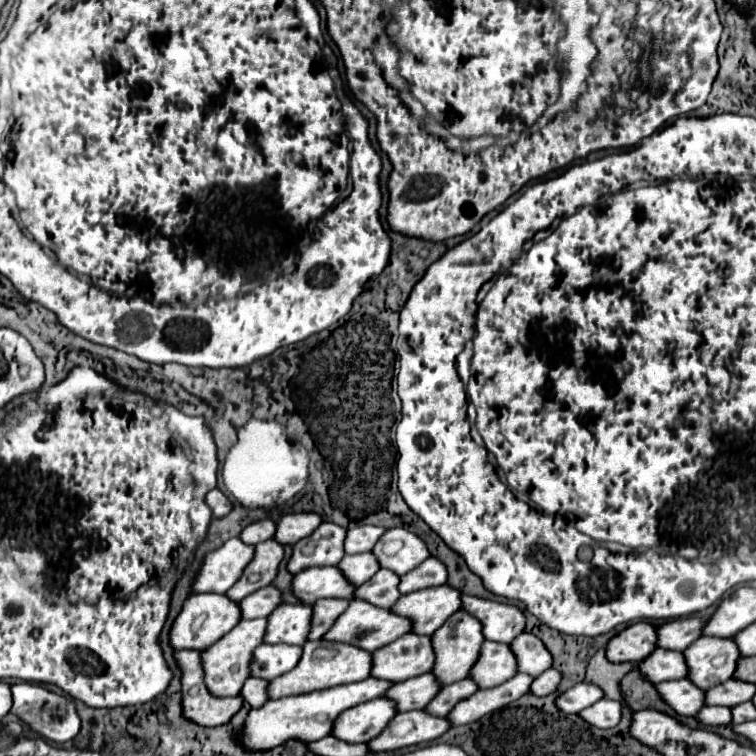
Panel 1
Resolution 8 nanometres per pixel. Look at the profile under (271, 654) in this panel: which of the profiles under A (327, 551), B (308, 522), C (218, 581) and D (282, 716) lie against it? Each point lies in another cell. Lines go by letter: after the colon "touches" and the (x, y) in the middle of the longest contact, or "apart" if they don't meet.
A: apart
B: apart
C: apart
D: apart

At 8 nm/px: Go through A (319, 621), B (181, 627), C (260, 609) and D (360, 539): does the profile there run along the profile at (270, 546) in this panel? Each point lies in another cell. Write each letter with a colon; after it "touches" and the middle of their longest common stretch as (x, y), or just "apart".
A: apart
B: touches (231, 598)
C: touches (254, 591)
D: apart

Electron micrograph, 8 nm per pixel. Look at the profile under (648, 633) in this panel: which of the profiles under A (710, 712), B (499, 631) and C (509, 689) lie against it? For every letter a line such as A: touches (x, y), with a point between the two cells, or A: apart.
A: apart
B: apart
C: apart

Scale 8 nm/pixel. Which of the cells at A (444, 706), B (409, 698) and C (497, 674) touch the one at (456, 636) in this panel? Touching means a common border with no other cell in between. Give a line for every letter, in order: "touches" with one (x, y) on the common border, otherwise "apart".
A: touches (457, 681)
B: touches (437, 677)
C: touches (477, 659)

